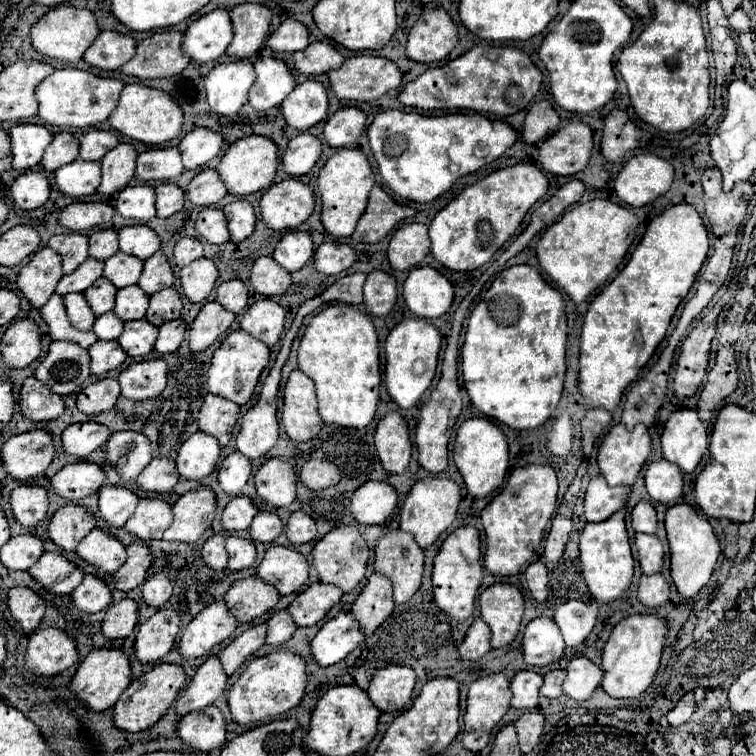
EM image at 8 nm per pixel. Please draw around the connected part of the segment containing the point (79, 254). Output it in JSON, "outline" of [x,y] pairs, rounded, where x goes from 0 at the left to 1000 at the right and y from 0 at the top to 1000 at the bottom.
{"outline":[[[108,308],[71,311],[66,313],[63,327],[74,329],[82,337],[85,361],[101,358],[101,353],[116,343],[116,313]]]}

